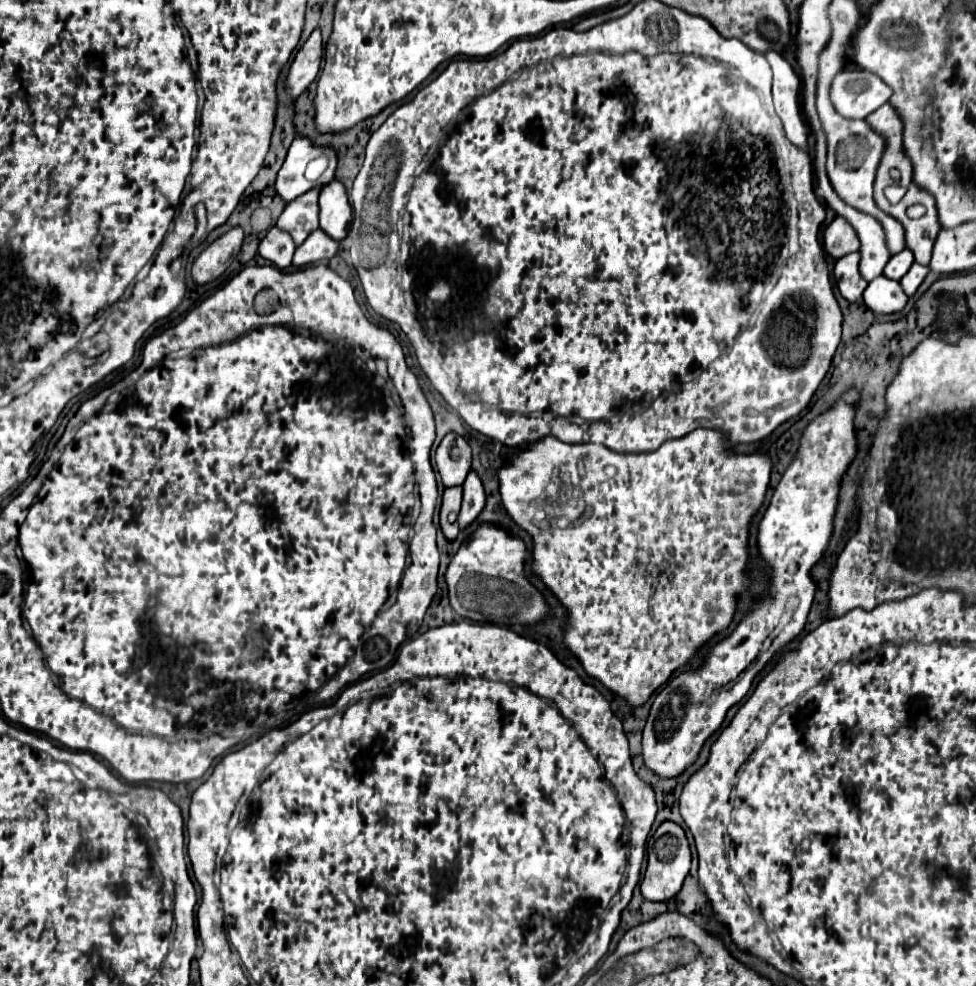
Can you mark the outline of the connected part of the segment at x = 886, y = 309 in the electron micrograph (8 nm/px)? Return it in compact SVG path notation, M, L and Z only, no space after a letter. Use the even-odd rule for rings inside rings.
M879 275L865 289L863 301L877 315L887 315L887 313L899 313L907 303L907 295L899 281Z

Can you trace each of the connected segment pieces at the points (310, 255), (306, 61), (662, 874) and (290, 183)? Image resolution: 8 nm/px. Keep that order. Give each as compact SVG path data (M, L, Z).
M321 229L313 231L303 245L297 247L295 251L295 257L293 257L293 265L297 267L303 267L303 265L309 265L309 263L315 263L315 261L323 261L323 259L331 259L337 255L337 249L339 249L339 243L333 241L327 233L323 233Z
M315 29L311 33L311 37L305 41L305 45L301 47L301 51L295 55L295 59L289 67L289 73L285 79L285 89L291 99L297 99L309 87L309 83L317 77L321 57L323 57L321 31Z
M665 821L647 843L647 859L649 863L647 863L643 881L641 881L643 897L649 901L667 901L675 897L691 869L691 849L689 849L685 831L677 823Z
M303 135L295 137L295 141L289 147L287 159L277 175L277 181L275 181L275 193L285 203L297 199L299 195L307 193L313 187L323 187L333 179L335 167L337 167L337 155L335 155L335 151L325 151L325 157L329 159L327 169L321 173L321 177L317 181L307 181L307 177L305 177L307 163L321 157L321 155L323 155L323 149L313 147L307 137L303 137Z

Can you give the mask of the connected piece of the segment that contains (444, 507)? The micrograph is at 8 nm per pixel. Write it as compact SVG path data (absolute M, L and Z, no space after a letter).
M461 487L445 489L441 503L441 531L449 541L455 541L459 535L457 515L461 509Z

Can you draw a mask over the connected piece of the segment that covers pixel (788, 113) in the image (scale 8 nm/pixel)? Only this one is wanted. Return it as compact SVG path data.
M775 51L765 53L765 59L773 69L773 101L775 111L783 121L787 139L795 147L809 151L809 129L807 121L803 119L803 109L799 105L799 75Z

